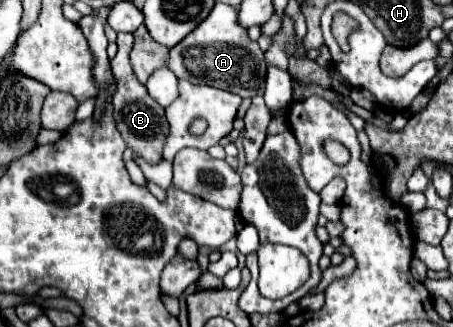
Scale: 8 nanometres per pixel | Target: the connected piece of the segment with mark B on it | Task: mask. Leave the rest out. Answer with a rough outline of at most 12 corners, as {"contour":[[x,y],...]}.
{"contour":[[118,33],[114,119],[128,147],[162,159],[168,121],[136,79],[132,35]]}

